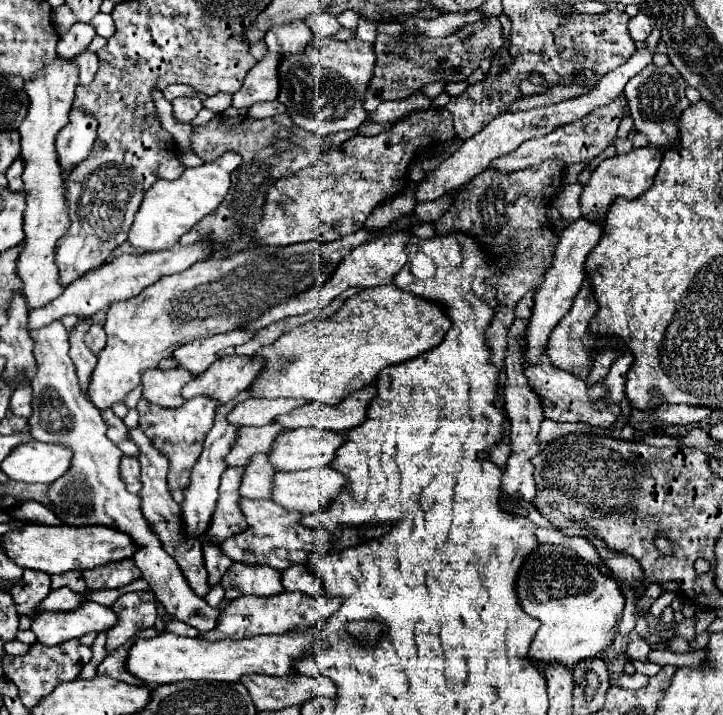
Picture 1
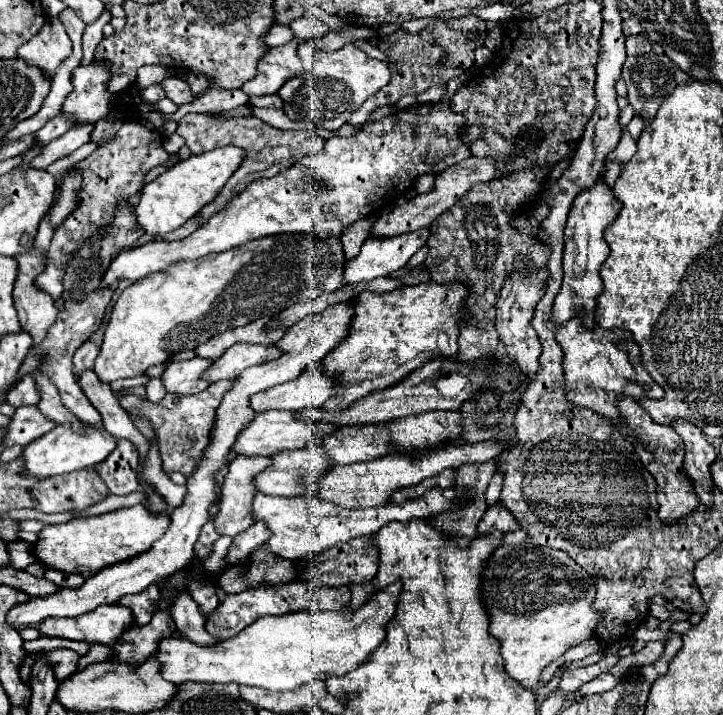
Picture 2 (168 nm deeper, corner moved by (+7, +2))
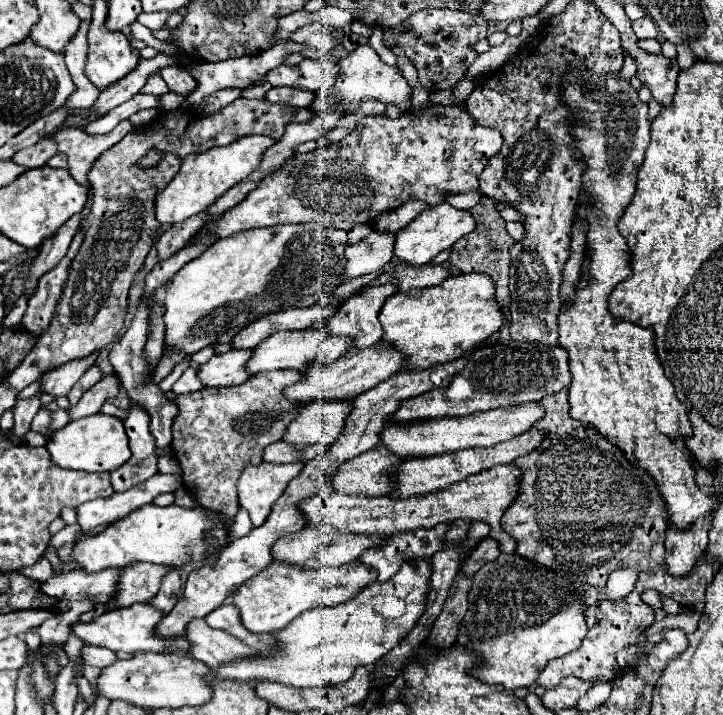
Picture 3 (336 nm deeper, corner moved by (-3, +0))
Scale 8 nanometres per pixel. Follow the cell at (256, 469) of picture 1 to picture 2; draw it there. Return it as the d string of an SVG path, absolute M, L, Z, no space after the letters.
M307 446L301 450L279 452L273 458L273 466L257 476L257 488L263 494L277 496L301 496L307 494L303 480L309 480L311 494L317 494L317 478L329 470L325 462L325 452L317 446Z

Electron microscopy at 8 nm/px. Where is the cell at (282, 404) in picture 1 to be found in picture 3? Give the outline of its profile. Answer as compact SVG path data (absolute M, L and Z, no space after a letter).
M383 344L359 350L351 348L341 358L329 362L329 364L313 364L303 372L303 380L295 382L287 388L283 388L283 398L293 400L297 404L309 404L315 400L335 400L335 402L349 402L357 398L359 394L367 392L369 388L377 386L379 382L387 380L395 372L399 372L399 364L403 362L403 356L395 352L393 348L383 348Z

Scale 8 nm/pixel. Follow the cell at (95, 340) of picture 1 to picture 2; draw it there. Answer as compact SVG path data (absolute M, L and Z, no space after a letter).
M87 340L87 342L75 352L75 358L73 358L73 370L75 370L75 374L81 374L81 372L85 372L85 370L91 370L97 354L99 354L99 348L95 346L95 342Z

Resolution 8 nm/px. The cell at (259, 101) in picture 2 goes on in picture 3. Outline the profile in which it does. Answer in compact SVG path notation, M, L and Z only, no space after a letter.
M271 88L265 98L271 104L285 104L285 106L293 106L293 108L309 108L315 94L307 92L307 90L295 90L295 88Z

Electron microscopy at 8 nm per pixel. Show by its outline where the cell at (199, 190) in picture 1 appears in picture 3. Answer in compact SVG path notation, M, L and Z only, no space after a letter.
M245 136L243 140L237 140L235 144L221 146L221 148L211 148L201 154L189 154L177 176L167 184L163 192L159 192L155 200L155 218L163 226L173 226L189 216L195 216L203 210L207 210L217 198L221 198L231 186L247 178L253 170L259 168L261 158L269 146L273 146L275 140L267 136Z

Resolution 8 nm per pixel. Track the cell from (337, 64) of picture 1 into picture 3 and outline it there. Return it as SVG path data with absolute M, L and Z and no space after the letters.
M359 46L349 56L345 56L339 62L339 66L341 66L341 72L337 76L335 86L331 90L319 92L315 96L315 100L313 100L315 114L323 114L329 108L341 108L343 110L341 116L347 116L347 114L353 114L365 98L379 100L379 102L385 102L385 104L395 104L401 110L409 110L409 106L411 106L411 88L409 88L407 80L401 76L401 72L395 66L385 64L371 46Z

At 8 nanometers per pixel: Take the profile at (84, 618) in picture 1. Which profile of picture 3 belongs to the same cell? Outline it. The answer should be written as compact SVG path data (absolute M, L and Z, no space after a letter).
M133 604L127 608L117 608L103 612L101 616L93 618L91 622L75 622L71 626L71 632L77 634L83 642L91 646L105 646L113 652L139 652L139 650L149 650L149 652L173 652L173 650L189 650L189 644L183 636L175 640L159 640L153 636L155 624L163 618L163 612L153 608L151 604Z

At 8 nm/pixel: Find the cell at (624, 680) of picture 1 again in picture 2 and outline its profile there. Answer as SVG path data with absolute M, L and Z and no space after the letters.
M605 672L605 674L597 676L595 680L591 680L589 684L581 686L581 688L579 688L579 694L581 694L581 696L591 696L591 694L595 694L595 692L605 692L605 690L611 690L617 682L619 682L617 676Z

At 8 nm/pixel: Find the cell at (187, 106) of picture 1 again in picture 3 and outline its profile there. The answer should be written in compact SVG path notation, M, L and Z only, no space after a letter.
M167 66L167 68L161 68L159 72L171 92L189 96L195 90L195 80L191 80L191 76L187 76L187 70L183 70L179 66Z

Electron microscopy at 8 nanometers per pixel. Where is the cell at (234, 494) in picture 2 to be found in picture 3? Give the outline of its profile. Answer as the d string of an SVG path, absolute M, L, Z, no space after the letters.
M249 464L239 476L239 504L251 516L253 526L261 526L277 496L283 494L285 486L303 470L303 464Z

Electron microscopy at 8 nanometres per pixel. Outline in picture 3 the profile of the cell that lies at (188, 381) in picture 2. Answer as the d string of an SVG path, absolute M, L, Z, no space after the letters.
M231 350L227 354L213 356L209 362L199 366L197 378L209 388L243 384L249 378L247 372L243 372L243 364L249 354L249 350Z

